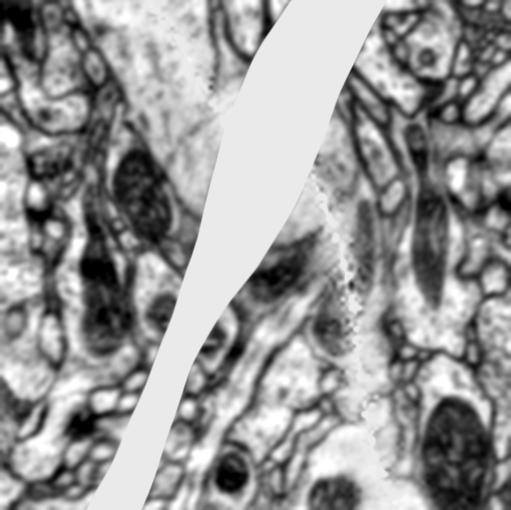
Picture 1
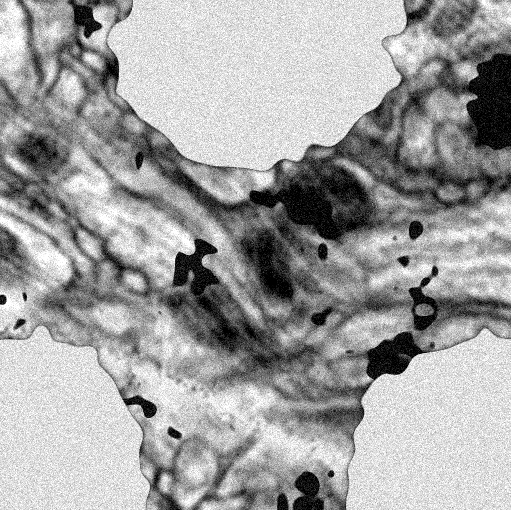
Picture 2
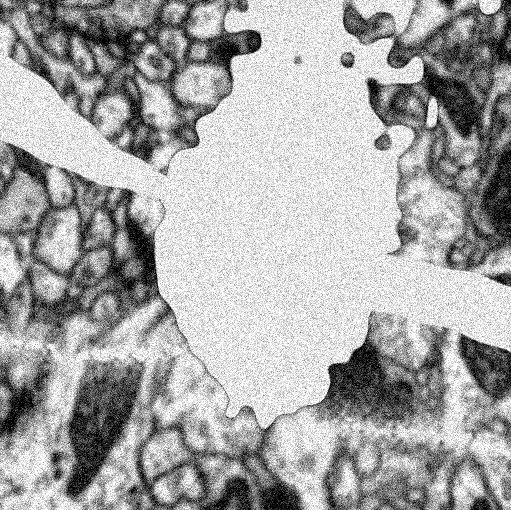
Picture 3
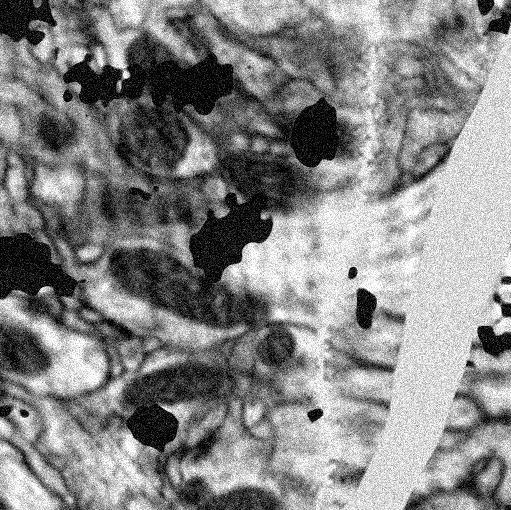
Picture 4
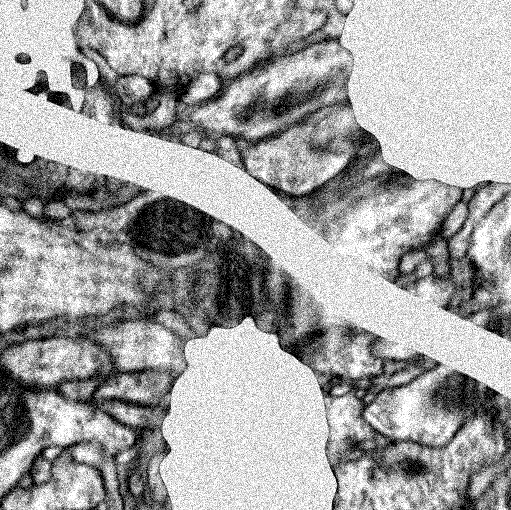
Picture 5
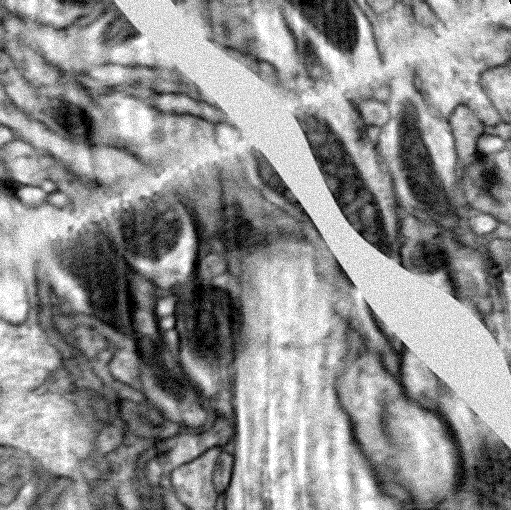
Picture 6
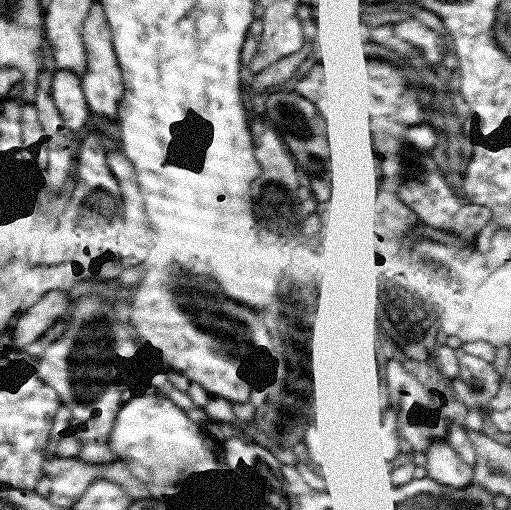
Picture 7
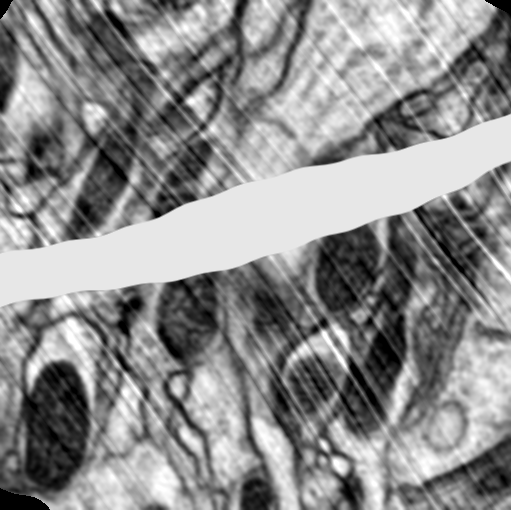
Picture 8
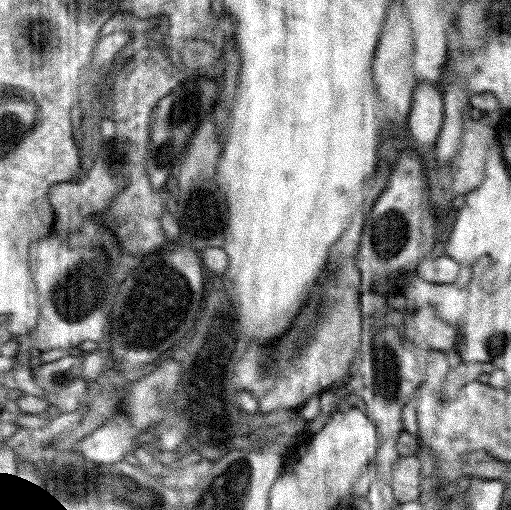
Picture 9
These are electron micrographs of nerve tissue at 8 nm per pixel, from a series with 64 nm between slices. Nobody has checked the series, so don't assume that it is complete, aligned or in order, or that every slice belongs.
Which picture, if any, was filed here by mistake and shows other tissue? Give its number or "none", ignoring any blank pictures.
3

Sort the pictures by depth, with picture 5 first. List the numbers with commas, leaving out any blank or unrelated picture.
5, 2, 1, 8, 6, 4, 7, 9

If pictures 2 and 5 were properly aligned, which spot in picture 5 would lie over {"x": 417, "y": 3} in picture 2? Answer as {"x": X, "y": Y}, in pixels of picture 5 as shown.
{"x": 108, "y": 0}

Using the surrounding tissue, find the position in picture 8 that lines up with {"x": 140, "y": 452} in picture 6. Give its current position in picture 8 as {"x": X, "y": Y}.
{"x": 469, "y": 219}

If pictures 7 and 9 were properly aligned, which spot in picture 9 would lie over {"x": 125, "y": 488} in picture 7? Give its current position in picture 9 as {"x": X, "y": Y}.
{"x": 366, "y": 492}

